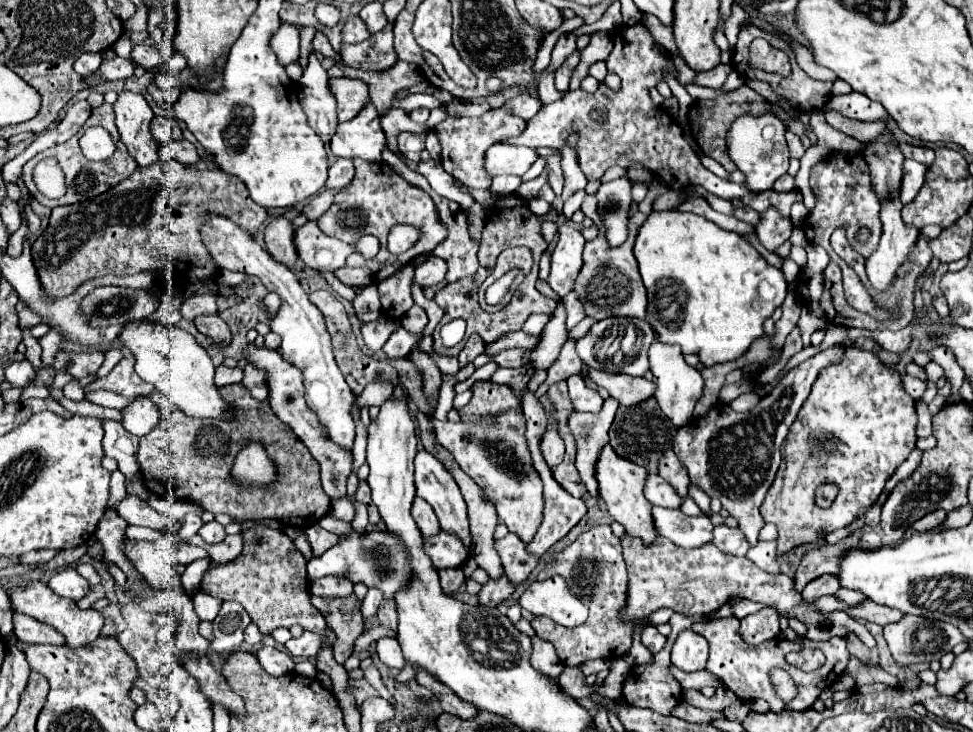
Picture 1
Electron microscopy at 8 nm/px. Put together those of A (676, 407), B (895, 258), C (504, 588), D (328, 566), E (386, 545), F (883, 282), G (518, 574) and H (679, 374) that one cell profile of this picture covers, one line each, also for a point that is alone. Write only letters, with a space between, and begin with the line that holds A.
A H
B F
C
D E
G

